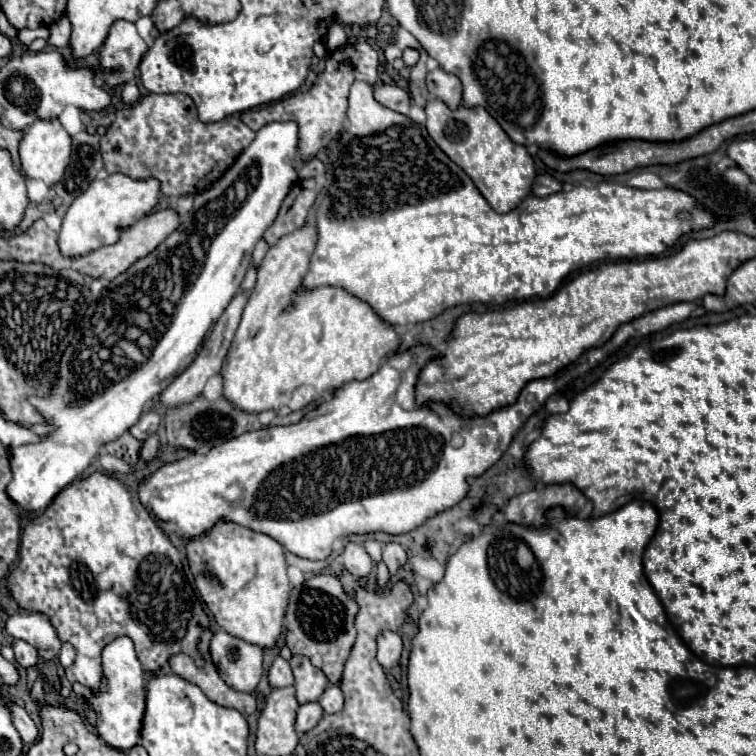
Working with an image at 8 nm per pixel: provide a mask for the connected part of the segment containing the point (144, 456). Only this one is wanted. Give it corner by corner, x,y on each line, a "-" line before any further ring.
154,433
154,437
148,437
144,443
142,443
142,449
140,449
140,459
144,463
152,463
160,457
160,437
158,433

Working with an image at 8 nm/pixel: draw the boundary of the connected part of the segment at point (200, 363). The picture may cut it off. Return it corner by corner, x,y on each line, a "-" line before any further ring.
238,291
238,293
234,295
234,299
230,301
230,305
224,309
222,317
214,323
212,333
210,333
208,339
204,341
204,345
202,345
202,349
198,351
198,357
192,361
192,365
190,365
188,369
184,369
184,371
162,391
160,401
162,401
166,407
176,407
176,405
190,403
192,399
196,399
196,397
202,393
202,389
204,389
208,377
212,377
212,375
216,375
216,373
220,371
222,361
224,361
224,357
226,357
228,349
230,349
234,331
236,331
236,327
238,327
238,323
240,323
240,315
242,315
242,311
244,311
244,307
246,307
248,297
250,297
248,291

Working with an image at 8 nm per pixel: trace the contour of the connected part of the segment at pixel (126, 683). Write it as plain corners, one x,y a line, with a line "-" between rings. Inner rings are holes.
116,637
102,649
102,679
104,679
104,691
94,693
86,685
74,683
72,689
76,695
82,695
90,707
96,711
96,731
98,735
116,749
130,749
138,743
140,737
140,725
144,715
144,669
136,657
134,643
130,637

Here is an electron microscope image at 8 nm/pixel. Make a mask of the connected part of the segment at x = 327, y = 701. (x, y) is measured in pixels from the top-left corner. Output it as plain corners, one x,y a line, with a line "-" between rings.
328,685
318,703
322,705
324,713
338,713
344,705
344,697
342,697
340,687
338,685

